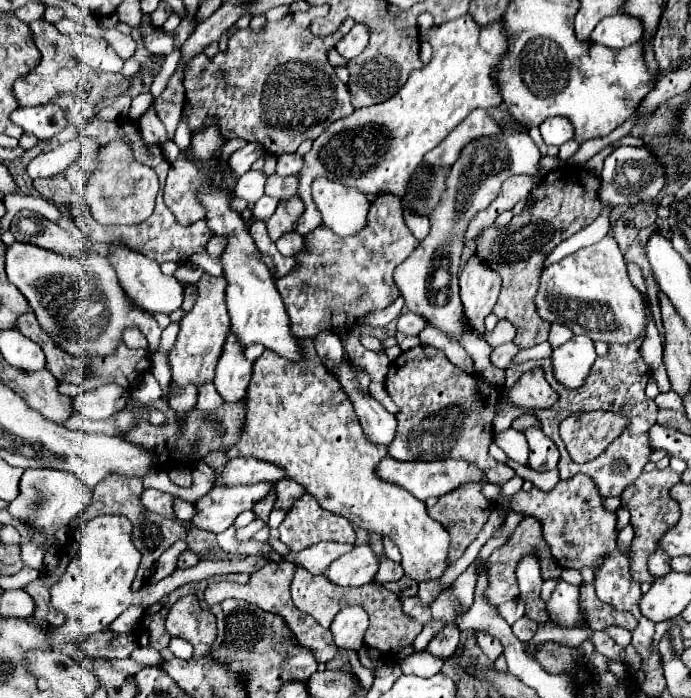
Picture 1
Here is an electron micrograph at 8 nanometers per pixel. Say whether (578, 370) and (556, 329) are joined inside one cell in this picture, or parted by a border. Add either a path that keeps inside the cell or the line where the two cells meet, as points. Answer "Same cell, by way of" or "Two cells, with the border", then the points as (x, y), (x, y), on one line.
Two cells, with the border (553, 348), (563, 345), (564, 343), (566, 343), (566, 341), (569, 341), (572, 337), (575, 336)

